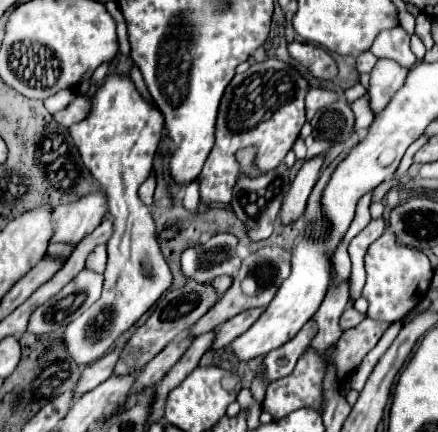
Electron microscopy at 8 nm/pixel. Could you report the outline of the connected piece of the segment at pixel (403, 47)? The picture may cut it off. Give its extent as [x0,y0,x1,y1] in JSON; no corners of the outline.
[370,24,416,68]

